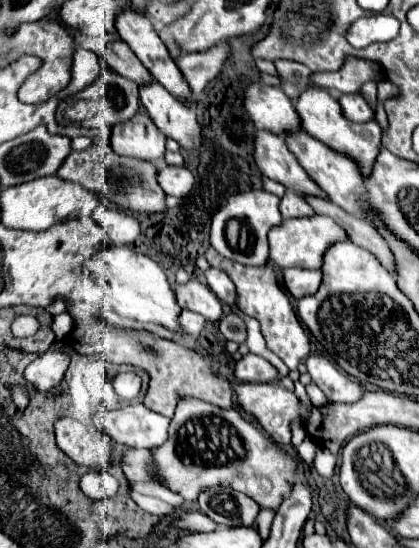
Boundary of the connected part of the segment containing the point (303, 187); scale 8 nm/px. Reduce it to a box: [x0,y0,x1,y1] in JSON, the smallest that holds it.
[255,132,329,200]

